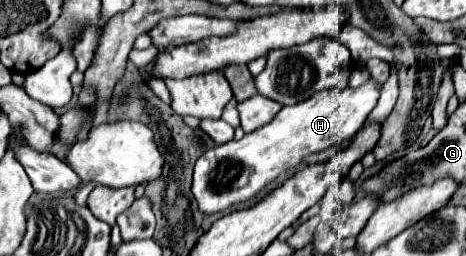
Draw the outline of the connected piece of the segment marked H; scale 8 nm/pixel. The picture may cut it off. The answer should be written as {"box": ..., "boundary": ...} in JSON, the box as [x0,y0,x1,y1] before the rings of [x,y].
{"box":[192,79,380,215],"boundary":[[[374,79],[358,89],[324,89],[306,101],[284,107],[270,123],[246,133],[242,139],[232,139],[208,149],[194,167],[192,193],[196,193],[198,209],[212,215],[222,213],[236,203],[250,201],[252,197],[262,195],[282,173],[302,165],[308,155],[354,137],[366,115],[374,109],[378,95],[380,85]]]}

